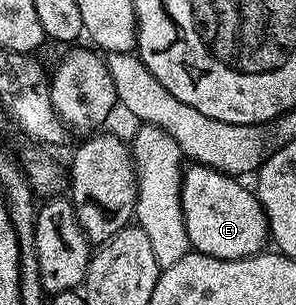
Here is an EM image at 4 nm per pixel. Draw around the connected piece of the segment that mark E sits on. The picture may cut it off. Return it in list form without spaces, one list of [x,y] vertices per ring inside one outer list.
[[[189,164],[183,170],[181,179],[182,215],[185,216],[186,234],[191,248],[197,253],[205,253],[223,261],[233,261],[243,257],[254,257],[269,244],[268,220],[260,201],[251,188],[244,186],[243,180],[228,177],[205,165]]]

